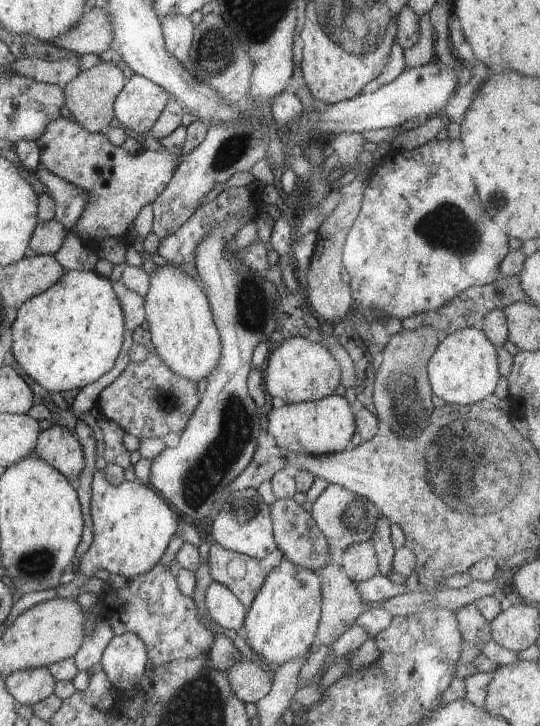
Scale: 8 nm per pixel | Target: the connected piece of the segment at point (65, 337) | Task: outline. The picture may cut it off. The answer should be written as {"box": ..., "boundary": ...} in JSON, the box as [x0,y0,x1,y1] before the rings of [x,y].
{"box":[12,270,127,392],"boundary":[[[95,270],[66,271],[56,284],[29,298],[18,308],[16,320],[12,323],[12,354],[22,370],[48,392],[84,388],[114,366],[127,329],[124,321],[122,307],[108,277]]]}

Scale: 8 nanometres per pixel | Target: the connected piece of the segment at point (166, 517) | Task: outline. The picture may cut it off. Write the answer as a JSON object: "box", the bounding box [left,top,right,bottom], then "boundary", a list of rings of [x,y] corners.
{"box":[77,470,180,579],"boundary":[[[102,470],[94,473],[91,482],[91,516],[93,541],[88,550],[77,560],[80,572],[88,578],[94,576],[94,573],[100,569],[108,570],[109,574],[120,574],[128,579],[148,572],[161,560],[180,522],[180,514],[151,486],[139,480],[125,480],[122,484],[114,486],[107,481]]]}

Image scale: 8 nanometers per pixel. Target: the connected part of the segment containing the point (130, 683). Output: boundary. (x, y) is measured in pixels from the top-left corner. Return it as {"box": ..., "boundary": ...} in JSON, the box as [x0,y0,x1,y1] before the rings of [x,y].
{"box":[99,633,147,697],"boundary":[[[132,633],[114,635],[106,645],[99,665],[120,697],[139,688],[146,672],[147,654],[144,641]]]}

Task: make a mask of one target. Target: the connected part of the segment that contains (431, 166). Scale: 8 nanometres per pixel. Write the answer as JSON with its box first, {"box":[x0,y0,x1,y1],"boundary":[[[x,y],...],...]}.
{"box":[342,138,509,321],"boundary":[[[434,138],[412,151],[389,150],[375,163],[363,192],[360,212],[347,234],[342,251],[344,269],[350,275],[349,287],[351,288],[353,312],[361,312],[362,308],[372,306],[372,308],[378,308],[378,310],[386,312],[388,316],[399,318],[402,321],[413,314],[423,313],[430,309],[436,310],[450,302],[463,290],[490,284],[500,277],[499,264],[509,253],[509,236],[503,233],[491,217],[486,214],[484,205],[478,200],[474,184],[470,182],[470,174],[466,170],[460,172],[460,168],[454,168],[454,166],[464,166],[464,146],[459,139],[452,140],[450,138],[443,141]]]}

